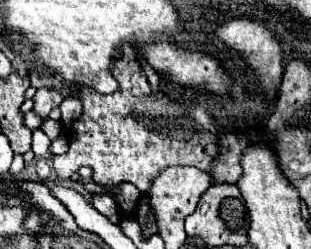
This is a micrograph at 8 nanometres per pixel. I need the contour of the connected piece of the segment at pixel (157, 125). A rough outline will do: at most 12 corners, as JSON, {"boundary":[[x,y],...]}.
{"boundary":[[142,85],[82,87],[52,159],[146,191],[170,165],[206,173],[222,131],[202,105]]}

